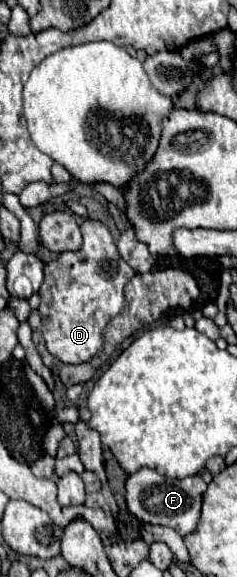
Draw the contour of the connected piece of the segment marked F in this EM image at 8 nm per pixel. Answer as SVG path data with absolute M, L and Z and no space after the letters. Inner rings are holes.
M141 468L139 472L131 474L125 484L125 500L129 506L129 512L135 514L139 520L149 524L163 524L177 530L181 536L195 530L199 514L201 514L201 494L205 492L207 484L201 480L201 476L187 476L183 480L161 476L159 472L151 468Z

